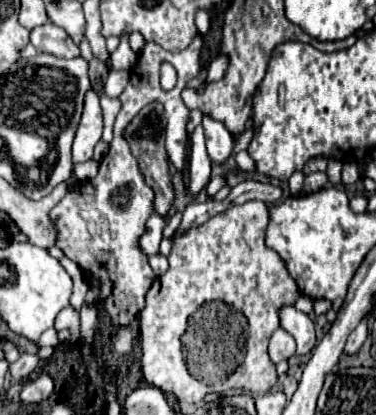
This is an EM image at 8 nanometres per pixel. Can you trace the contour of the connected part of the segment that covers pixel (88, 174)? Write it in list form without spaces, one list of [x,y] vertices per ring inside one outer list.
[[[93,159],[85,161],[85,163],[79,163],[79,165],[75,167],[75,175],[77,175],[77,179],[81,179],[81,181],[91,179],[91,177],[97,173],[97,167],[99,167],[99,163]]]

